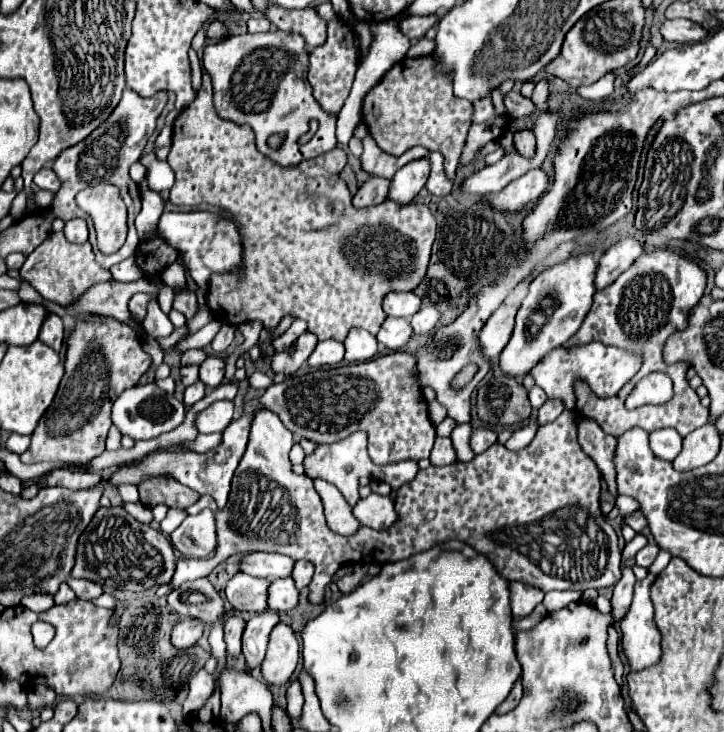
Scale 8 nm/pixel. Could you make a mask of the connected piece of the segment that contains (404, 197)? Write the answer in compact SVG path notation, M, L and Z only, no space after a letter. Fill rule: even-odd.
M418 158L418 160L408 162L394 174L388 198L396 200L398 204L408 204L422 190L428 176L430 176L430 160L428 158Z

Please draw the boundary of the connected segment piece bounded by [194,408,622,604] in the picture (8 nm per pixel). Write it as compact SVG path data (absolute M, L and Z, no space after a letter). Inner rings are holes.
M258 408L250 424L246 452L232 478L228 504L224 510L214 508L218 526L218 552L210 560L194 562L194 566L208 566L210 572L216 564L224 562L236 552L278 552L290 556L292 560L310 560L316 568L310 582L310 602L320 604L324 600L324 586L332 580L334 572L348 562L386 564L410 558L418 552L426 552L446 540L460 540L472 546L476 552L484 554L506 580L522 580L524 584L536 586L542 592L582 592L586 588L614 586L622 576L618 536L600 512L600 472L594 460L586 456L578 444L574 416L574 412L564 410L554 422L538 426L530 446L520 452L508 452L502 444L494 444L486 452L476 454L470 462L454 462L440 468L430 466L420 470L412 482L404 484L396 492L394 504L400 516L398 524L380 532L362 526L354 536L338 536L326 524L322 500L314 490L312 480L308 476L296 476L290 470L288 452L294 444L294 436L282 424L278 414L266 408ZM288 524L294 524L292 534L288 534Z

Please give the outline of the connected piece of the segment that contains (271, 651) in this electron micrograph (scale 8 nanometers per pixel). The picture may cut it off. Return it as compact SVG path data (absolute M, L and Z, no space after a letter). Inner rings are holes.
M282 622L276 624L268 636L268 648L262 662L264 680L276 686L290 682L298 658L300 658L300 650L292 628Z

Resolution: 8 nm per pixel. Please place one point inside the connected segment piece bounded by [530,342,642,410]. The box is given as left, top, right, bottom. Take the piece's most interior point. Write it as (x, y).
(605, 369)

